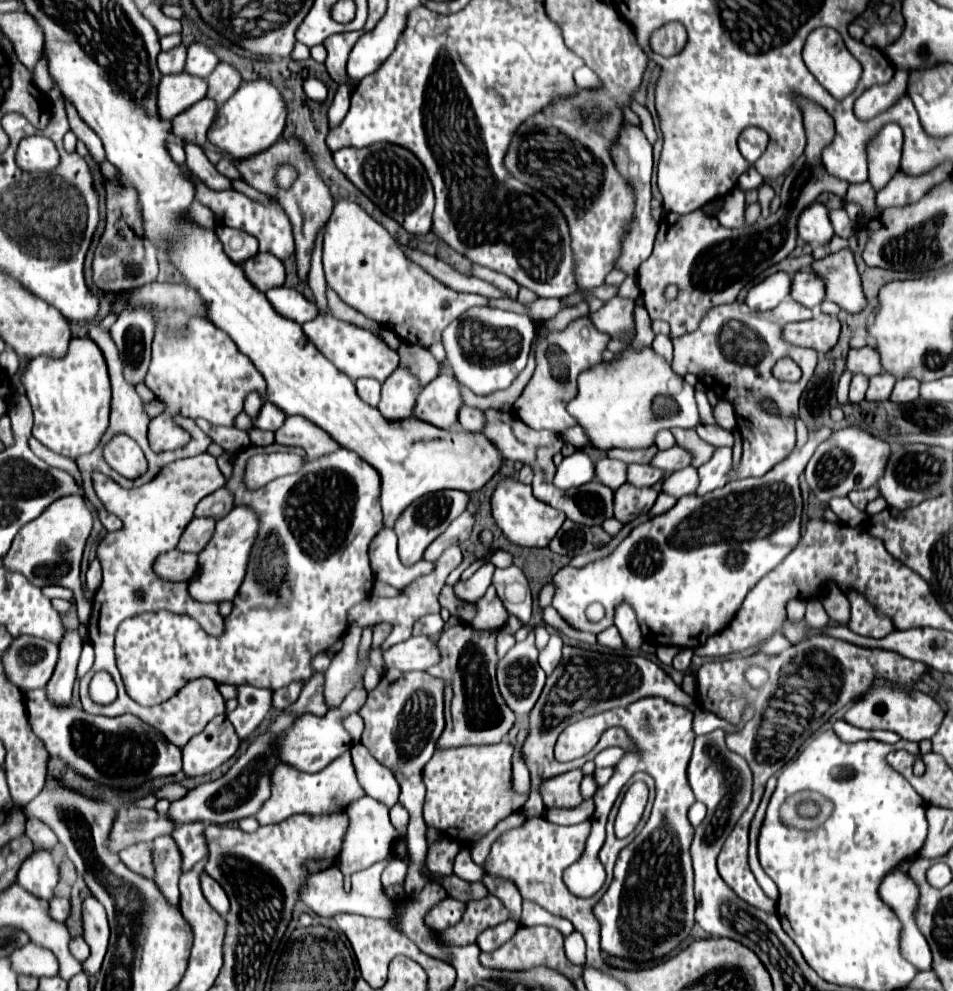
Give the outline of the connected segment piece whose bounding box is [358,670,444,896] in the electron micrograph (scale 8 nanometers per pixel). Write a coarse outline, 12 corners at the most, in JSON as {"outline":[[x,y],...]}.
{"outline":[[386,670],[358,710],[362,744],[394,772],[406,896],[428,879],[422,768],[444,730],[444,682]]}

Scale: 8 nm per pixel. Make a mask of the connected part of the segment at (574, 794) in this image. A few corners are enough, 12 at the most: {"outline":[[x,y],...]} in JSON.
{"outline":[[580,770],[546,780],[546,806],[578,806],[582,802]]}

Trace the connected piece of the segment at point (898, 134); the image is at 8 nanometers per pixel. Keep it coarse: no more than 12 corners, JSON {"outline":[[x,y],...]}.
{"outline":[[886,124],[866,144],[868,182],[880,190],[900,170],[902,128]]}

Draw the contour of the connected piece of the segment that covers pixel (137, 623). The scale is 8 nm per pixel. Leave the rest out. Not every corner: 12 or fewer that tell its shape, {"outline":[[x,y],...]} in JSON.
{"outline":[[340,448],[256,492],[222,636],[138,614],[116,632],[142,706],[188,680],[278,690],[374,586],[380,476]]}

